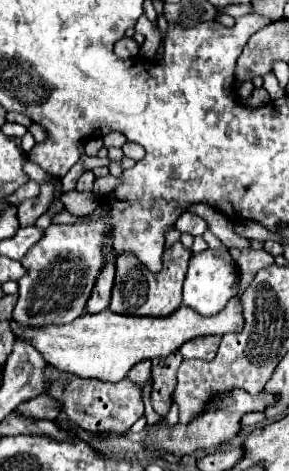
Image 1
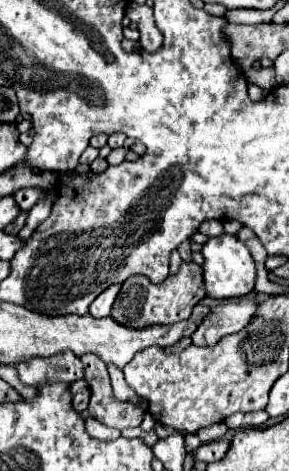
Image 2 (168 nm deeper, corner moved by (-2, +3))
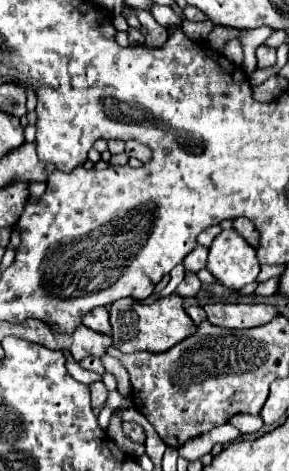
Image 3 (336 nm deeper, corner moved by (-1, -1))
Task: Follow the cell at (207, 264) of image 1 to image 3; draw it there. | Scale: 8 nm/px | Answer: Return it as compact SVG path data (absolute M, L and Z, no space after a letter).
M234 228L222 230L214 238L206 268L226 290L252 284L260 272L256 250Z

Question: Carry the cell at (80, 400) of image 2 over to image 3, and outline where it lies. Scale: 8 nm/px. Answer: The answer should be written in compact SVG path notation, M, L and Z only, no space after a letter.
M94 382L94 384L90 386L90 390L92 390L92 408L104 406L104 402L106 402L106 398L108 398L108 390L106 390L104 382Z

